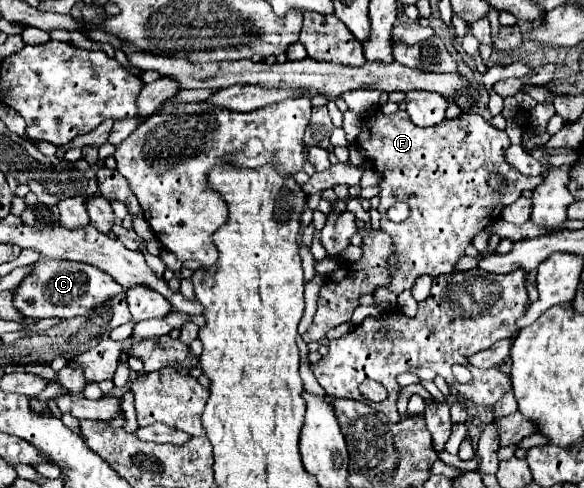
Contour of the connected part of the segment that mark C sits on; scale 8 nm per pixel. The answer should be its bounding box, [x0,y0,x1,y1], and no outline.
[16,259,122,319]

